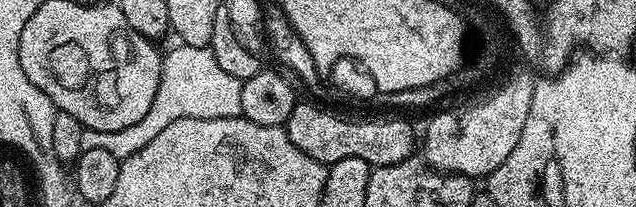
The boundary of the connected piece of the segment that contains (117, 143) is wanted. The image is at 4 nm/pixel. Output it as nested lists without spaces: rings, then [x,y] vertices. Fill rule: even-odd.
[[[179,43],[173,44],[169,53],[162,57],[158,95],[154,95],[154,103],[150,103],[150,111],[134,127],[126,127],[122,131],[82,131],[82,147],[84,150],[102,147],[102,151],[110,151],[110,155],[126,158],[134,155],[134,151],[142,151],[146,143],[151,143],[158,131],[170,127],[177,119],[230,119],[240,116],[242,107],[243,81],[234,79],[214,59],[211,48],[190,47]]]

